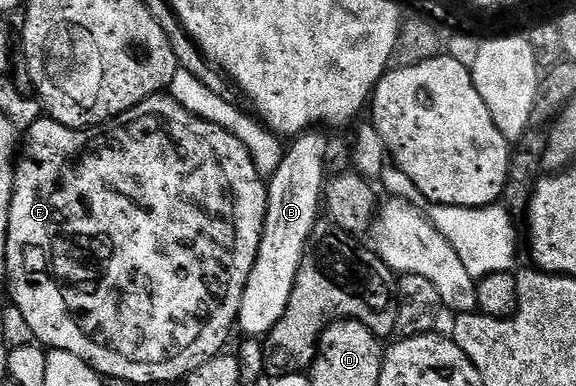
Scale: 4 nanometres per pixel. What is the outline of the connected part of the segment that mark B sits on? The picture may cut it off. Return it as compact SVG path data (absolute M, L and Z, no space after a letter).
M310 131L296 138L290 144L293 146L284 150L283 160L268 178L269 198L257 262L255 267L251 267L237 316L237 325L240 332L242 329L246 333L246 338L264 338L275 327L275 323L283 319L283 311L287 311L299 263L319 220L317 209L319 213L323 205L323 190L327 180L325 152L329 149L329 141L321 133L324 132Z

